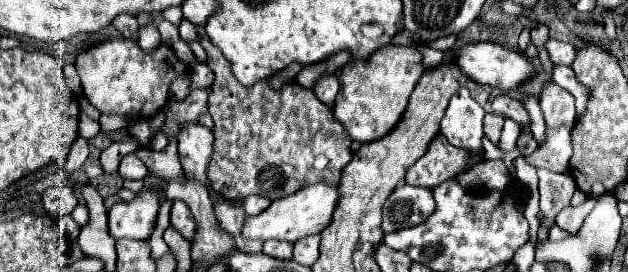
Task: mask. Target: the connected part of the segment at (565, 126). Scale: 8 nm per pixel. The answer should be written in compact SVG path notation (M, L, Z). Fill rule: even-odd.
M551 81L543 89L539 103L547 121L547 143L525 159L533 167L545 167L555 173L565 173L569 159L573 155L571 149L571 129L575 127L573 97Z

